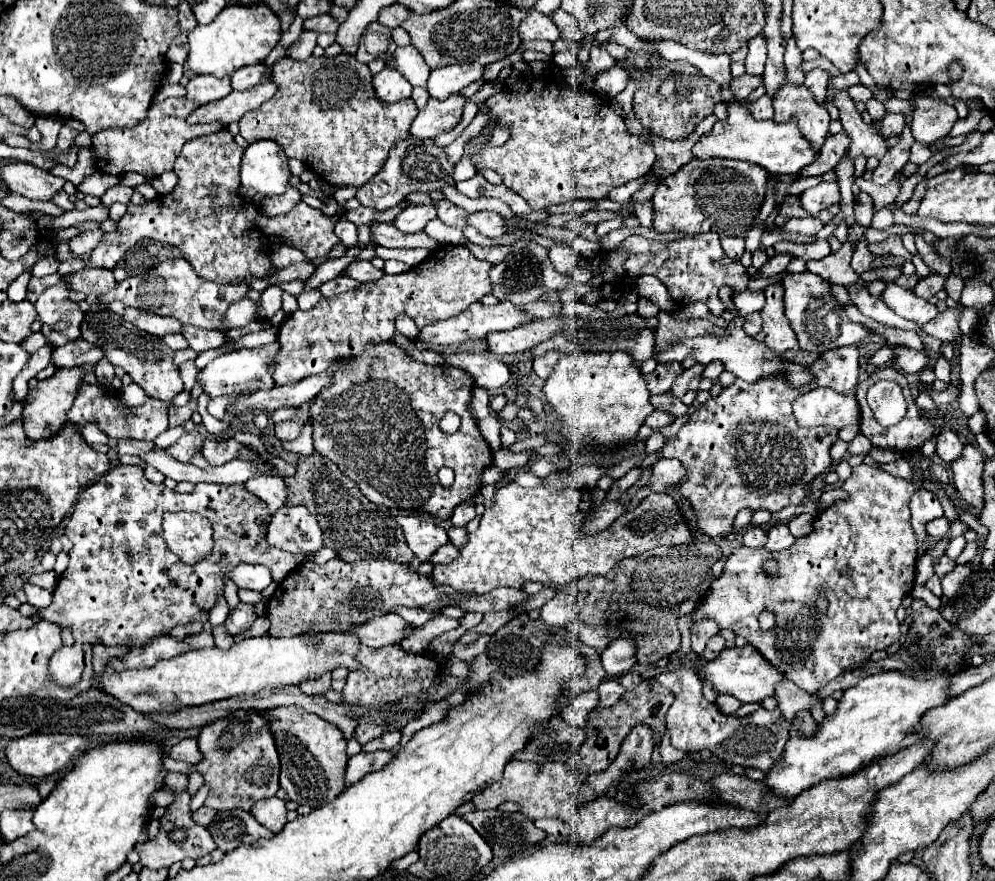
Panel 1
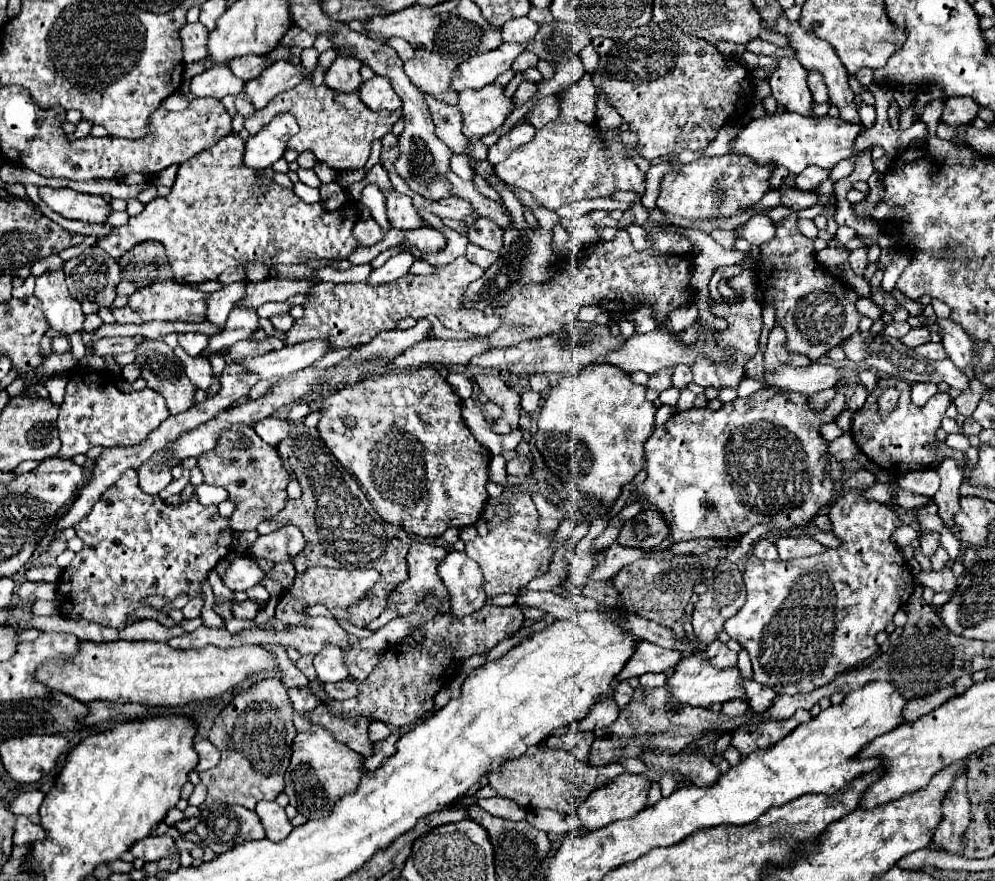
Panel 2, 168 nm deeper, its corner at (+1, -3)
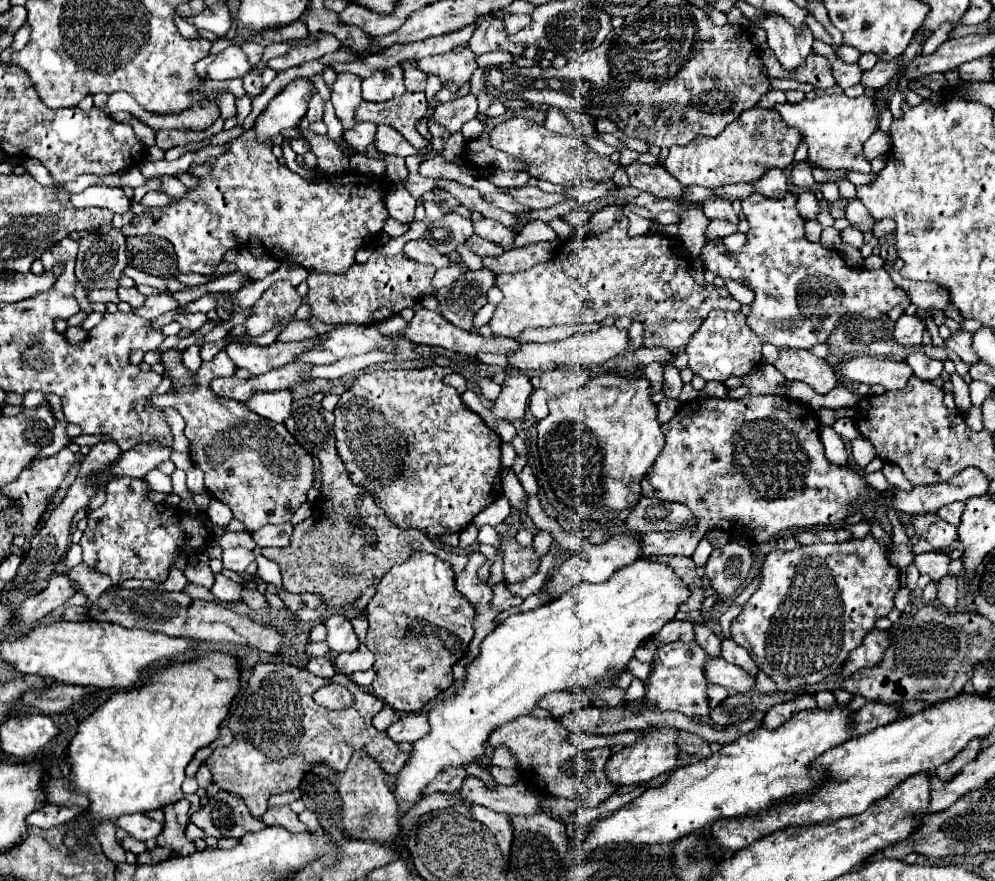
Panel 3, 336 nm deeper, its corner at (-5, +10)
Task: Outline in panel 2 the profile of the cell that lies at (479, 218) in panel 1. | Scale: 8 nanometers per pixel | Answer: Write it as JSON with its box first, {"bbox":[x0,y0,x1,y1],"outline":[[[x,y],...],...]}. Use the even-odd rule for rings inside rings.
{"bbox":[468,217,502,251],"outline":[[[478,217],[468,227],[470,243],[484,247],[488,251],[500,251],[502,247],[502,229],[490,217]]]}

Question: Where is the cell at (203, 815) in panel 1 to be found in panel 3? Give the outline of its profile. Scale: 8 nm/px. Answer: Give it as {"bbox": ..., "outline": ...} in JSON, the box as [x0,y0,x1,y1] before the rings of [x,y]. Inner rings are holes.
{"bbox":[156,798,196,856],"outline":[[[184,798],[184,800],[178,800],[174,804],[164,806],[162,810],[164,810],[166,820],[164,820],[164,830],[156,838],[158,844],[170,846],[172,852],[178,852],[182,856],[196,852],[194,843],[188,841],[186,834],[184,834],[188,820],[190,820],[190,802]]]}

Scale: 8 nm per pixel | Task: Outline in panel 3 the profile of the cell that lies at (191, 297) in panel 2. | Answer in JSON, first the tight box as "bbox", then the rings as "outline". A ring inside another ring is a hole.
{"bbox":[134,296,178,320],"outline":[[[152,296],[152,298],[146,298],[144,306],[136,308],[134,312],[142,318],[148,318],[148,320],[154,320],[158,318],[160,314],[168,312],[168,310],[174,310],[178,306],[178,302],[172,298],[172,296]]]}

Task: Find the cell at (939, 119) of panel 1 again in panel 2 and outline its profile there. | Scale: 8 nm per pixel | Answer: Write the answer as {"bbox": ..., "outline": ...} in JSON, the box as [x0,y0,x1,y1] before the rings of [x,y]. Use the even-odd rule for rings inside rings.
{"bbox":[940,97,978,127],"outline":[[[950,97],[946,99],[940,121],[944,125],[958,127],[970,123],[976,117],[976,113],[978,113],[978,103],[974,103],[970,97]]]}

